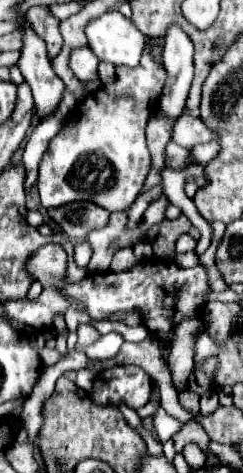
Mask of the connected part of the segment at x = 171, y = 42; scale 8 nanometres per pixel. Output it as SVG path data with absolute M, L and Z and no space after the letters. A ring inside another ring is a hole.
M176 24L170 26L164 38L162 64L166 70L166 84L158 100L158 110L168 120L176 122L186 110L190 82L194 78L194 46L184 30Z

